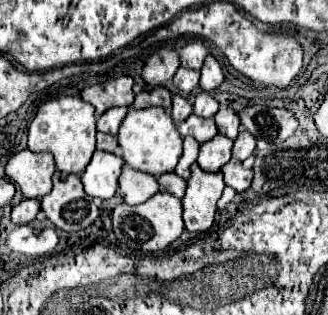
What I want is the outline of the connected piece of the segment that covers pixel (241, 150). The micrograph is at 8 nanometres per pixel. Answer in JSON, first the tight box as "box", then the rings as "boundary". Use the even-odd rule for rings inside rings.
{"box":[233,131,255,161],"boundary":[[[241,131],[235,139],[235,145],[233,145],[233,159],[237,161],[245,161],[249,155],[253,155],[255,151],[255,137],[249,133],[249,131]]]}

